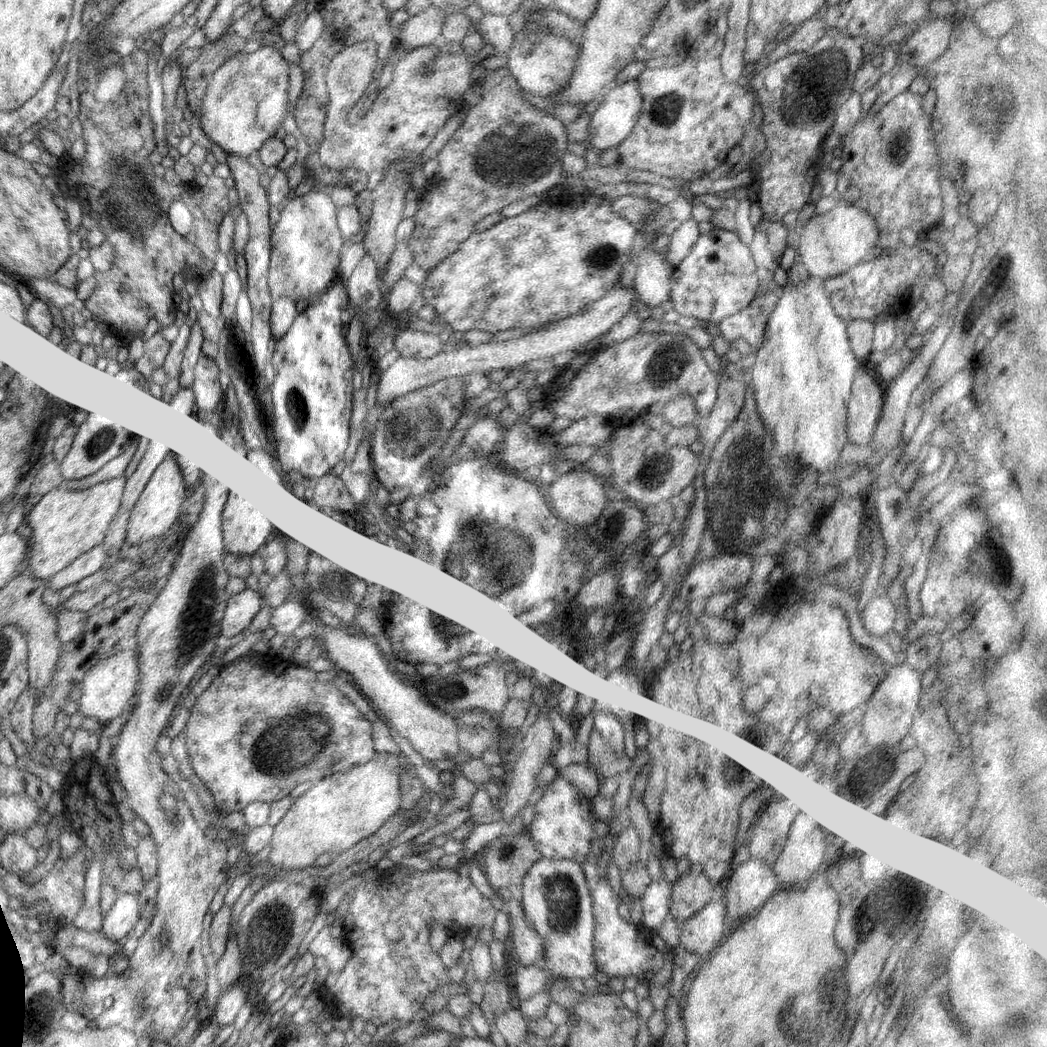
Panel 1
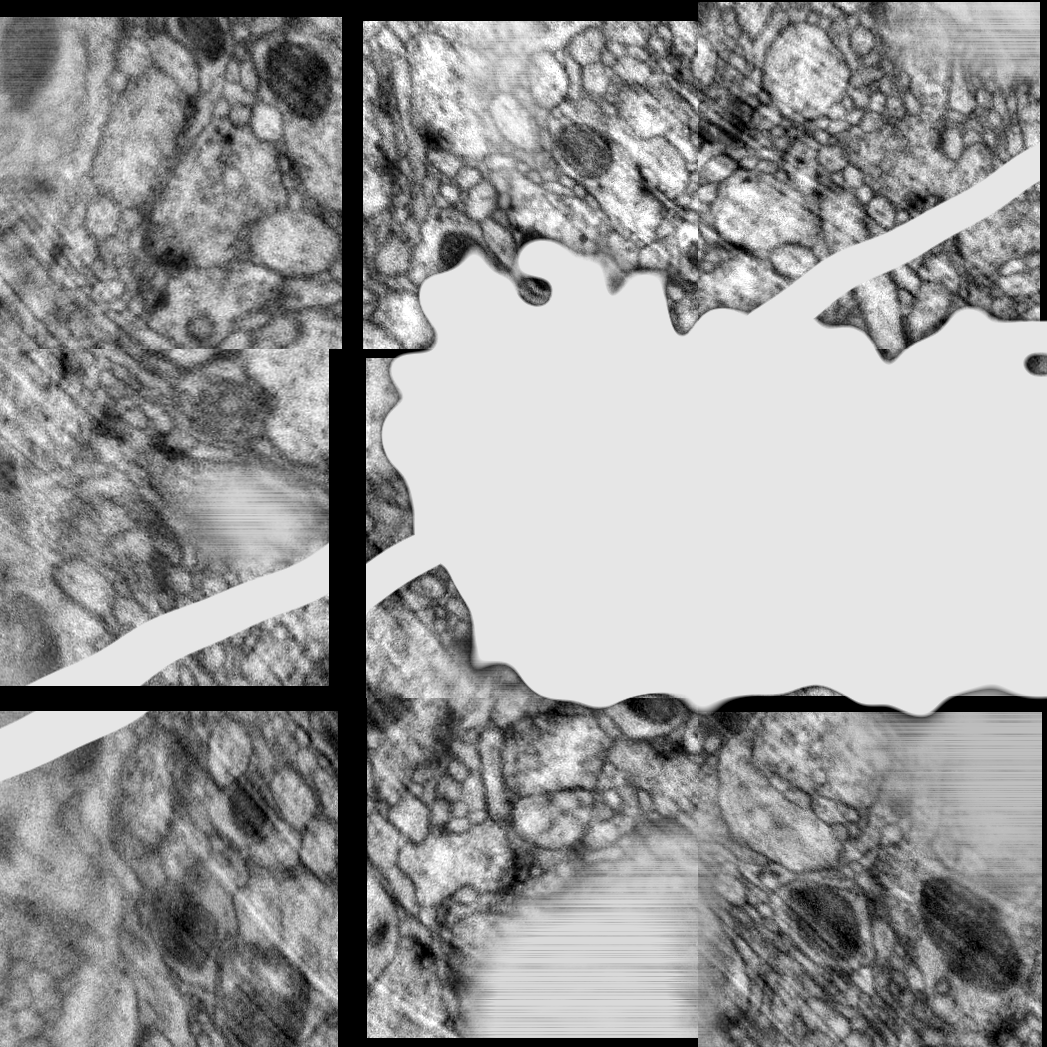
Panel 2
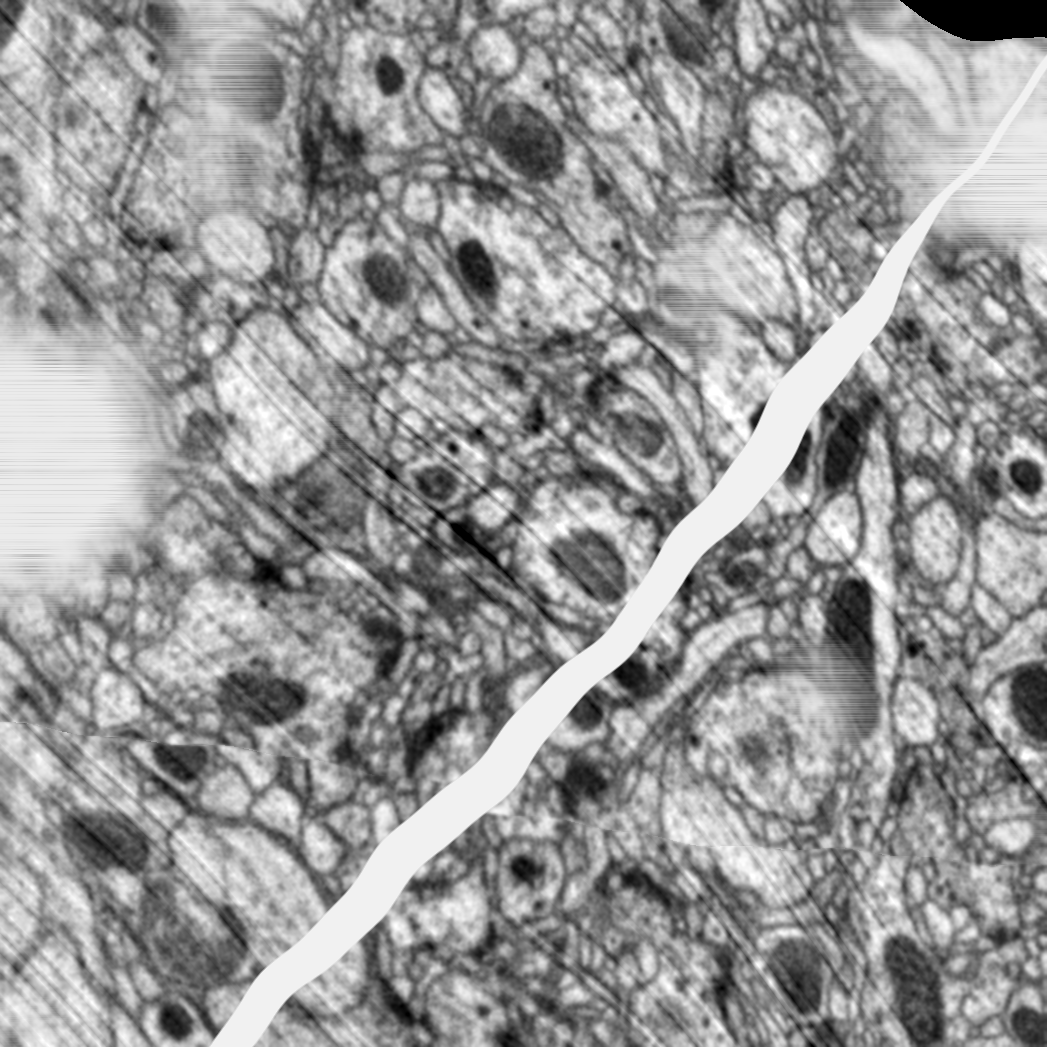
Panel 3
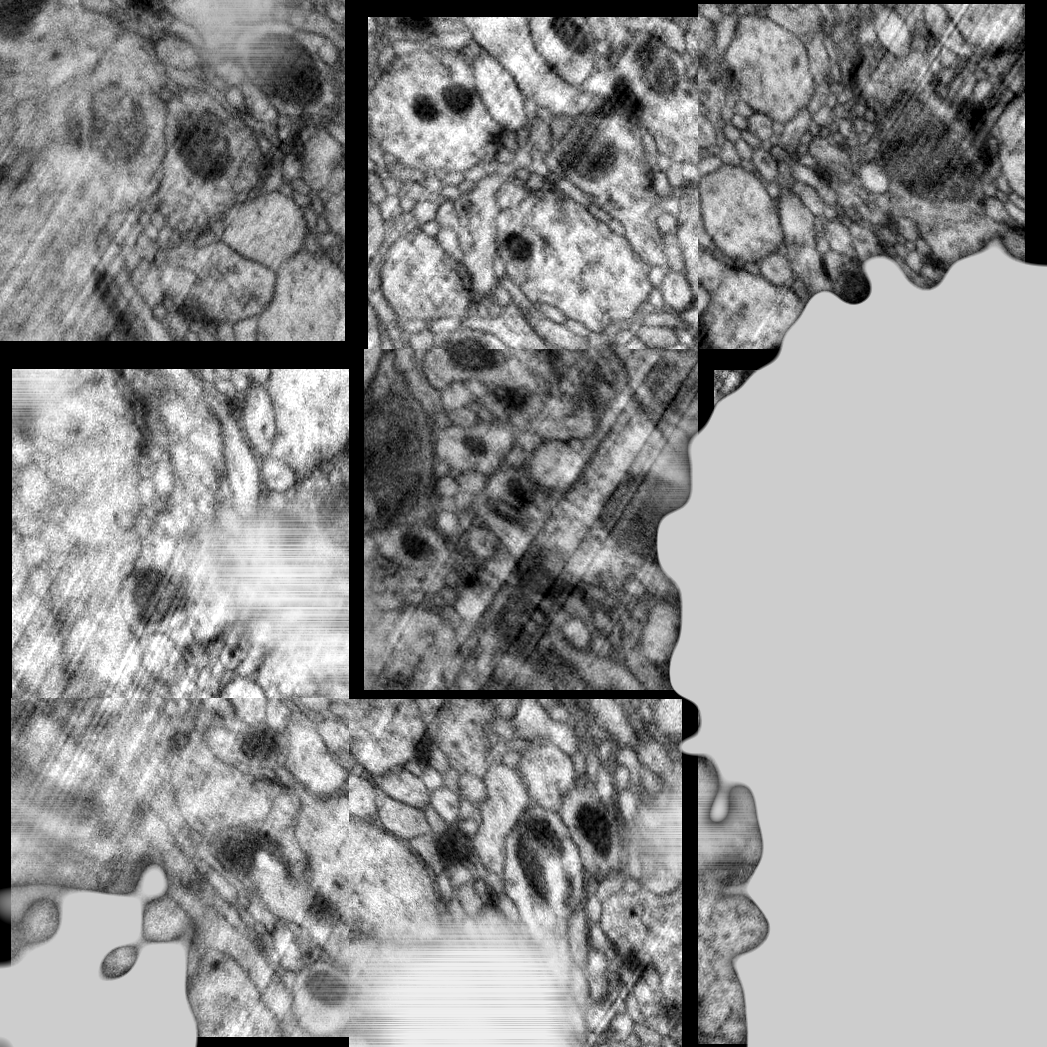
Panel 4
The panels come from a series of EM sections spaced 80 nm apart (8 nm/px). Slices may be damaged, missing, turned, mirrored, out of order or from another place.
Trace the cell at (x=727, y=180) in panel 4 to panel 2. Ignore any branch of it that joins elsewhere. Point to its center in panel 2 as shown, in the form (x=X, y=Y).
(x=759, y=214)

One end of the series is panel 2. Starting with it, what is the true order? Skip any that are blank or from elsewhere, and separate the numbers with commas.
2, 3, 1, 4

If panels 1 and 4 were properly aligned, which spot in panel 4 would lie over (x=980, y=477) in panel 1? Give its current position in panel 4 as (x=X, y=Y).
(x=153, y=516)

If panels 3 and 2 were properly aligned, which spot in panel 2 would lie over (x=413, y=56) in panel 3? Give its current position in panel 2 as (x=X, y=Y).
(x=477, y=67)

